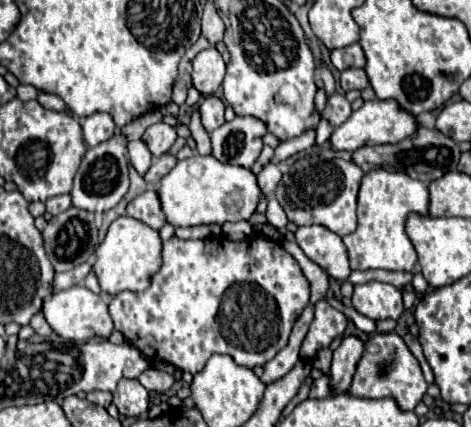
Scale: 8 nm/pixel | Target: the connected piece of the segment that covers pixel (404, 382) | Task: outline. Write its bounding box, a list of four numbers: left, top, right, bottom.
[350,332,426,410]

